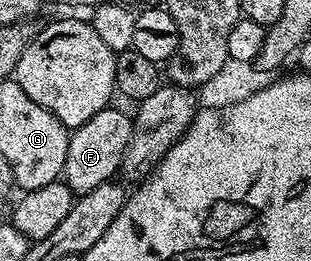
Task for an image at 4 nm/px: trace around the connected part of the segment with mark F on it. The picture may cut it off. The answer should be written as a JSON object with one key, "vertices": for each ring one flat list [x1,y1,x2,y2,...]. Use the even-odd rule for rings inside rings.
{"vertices":[[113,108,100,109,91,115,91,119,87,119,87,123,70,132,63,182,74,195,95,191,95,187,118,176,123,151,127,151,127,143,131,139,133,118,128,112,125,114,123,110]]}

